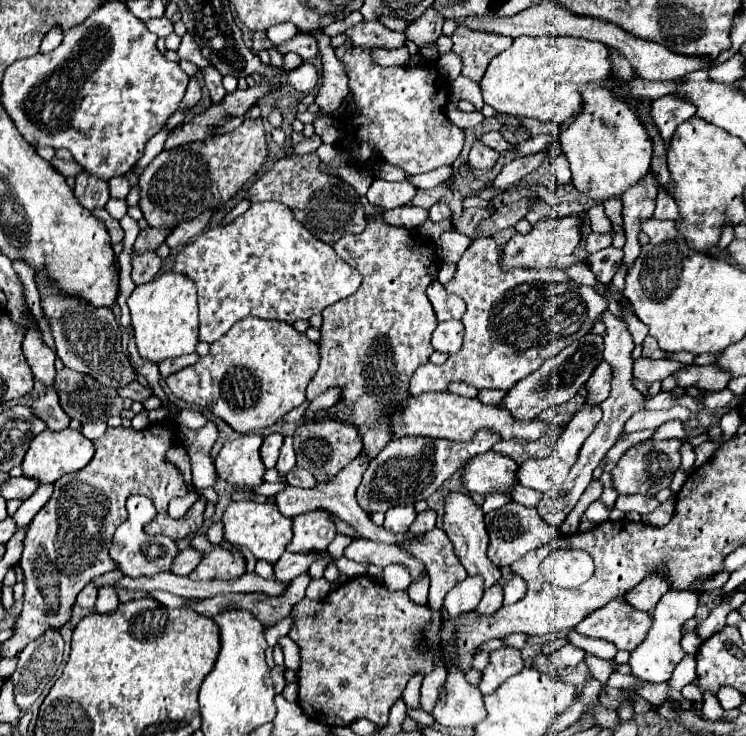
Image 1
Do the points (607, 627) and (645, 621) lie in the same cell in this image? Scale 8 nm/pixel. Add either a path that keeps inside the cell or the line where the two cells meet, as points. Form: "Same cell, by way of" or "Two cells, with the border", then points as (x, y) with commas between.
Same cell, by way of (609, 632), (634, 632)

